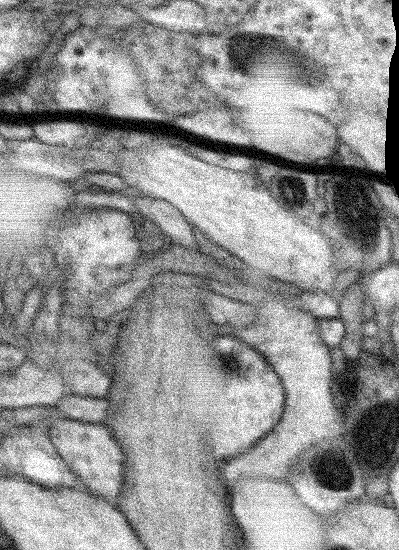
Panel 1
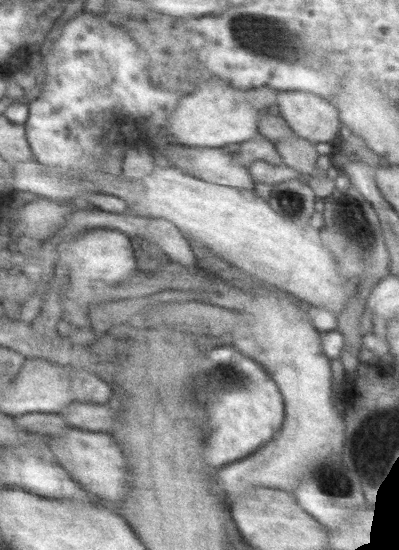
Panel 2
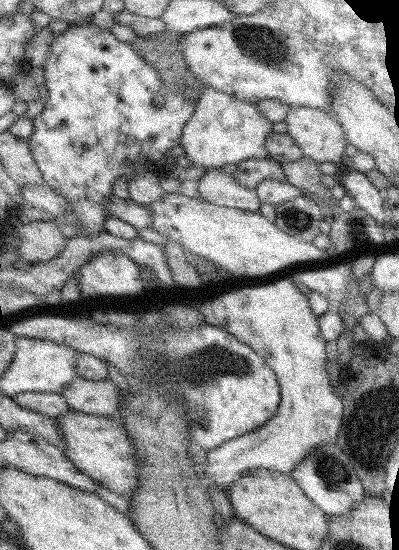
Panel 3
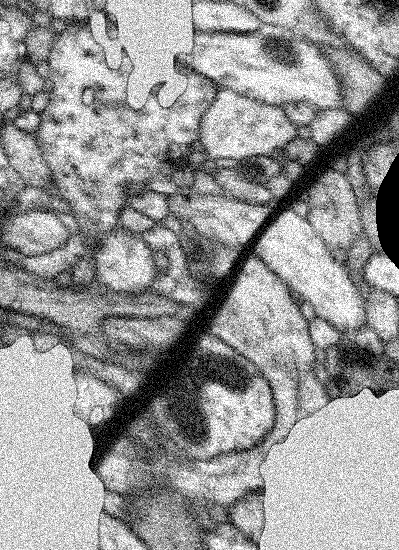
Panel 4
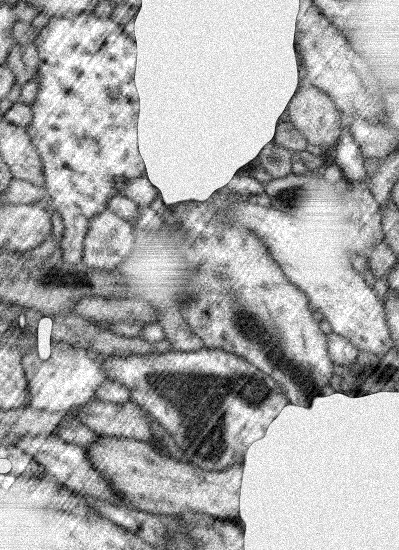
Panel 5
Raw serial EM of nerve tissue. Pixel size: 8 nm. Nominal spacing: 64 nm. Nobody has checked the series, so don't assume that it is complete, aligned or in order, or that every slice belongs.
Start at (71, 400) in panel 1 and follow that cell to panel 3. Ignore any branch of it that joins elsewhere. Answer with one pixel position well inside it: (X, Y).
(85, 396)

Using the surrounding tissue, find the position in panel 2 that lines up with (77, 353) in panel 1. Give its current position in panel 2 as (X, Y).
(76, 360)

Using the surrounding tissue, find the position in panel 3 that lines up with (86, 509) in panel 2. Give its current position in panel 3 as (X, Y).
(82, 494)

